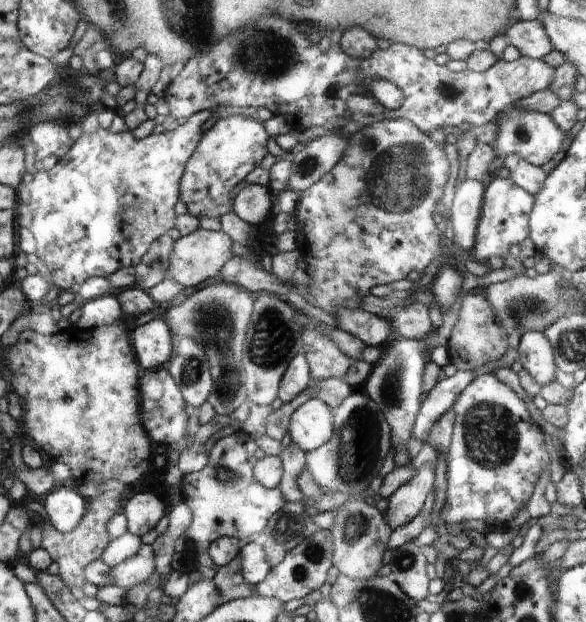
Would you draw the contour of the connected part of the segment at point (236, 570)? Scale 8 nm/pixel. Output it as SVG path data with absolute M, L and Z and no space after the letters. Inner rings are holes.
M240 555L234 557L230 563L216 569L214 583L220 589L223 602L234 599L246 599L250 595L256 594L254 585L246 583L242 577L242 561Z

